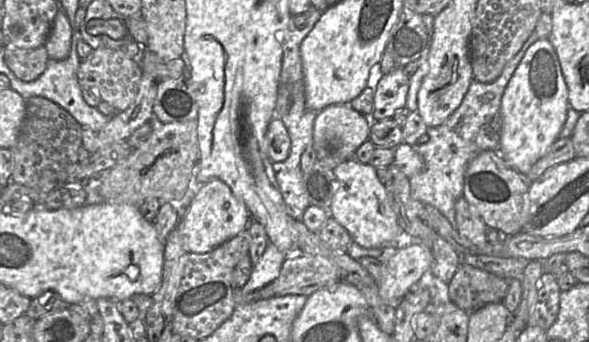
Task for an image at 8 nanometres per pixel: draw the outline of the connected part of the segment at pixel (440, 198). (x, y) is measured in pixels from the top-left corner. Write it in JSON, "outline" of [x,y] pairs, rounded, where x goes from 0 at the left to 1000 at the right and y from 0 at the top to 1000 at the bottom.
{"outline":[[[908,91],[896,108],[883,149],[857,190],[849,222],[834,243],[803,231],[781,310],[747,368],[725,371],[705,424],[698,424],[720,471],[720,494],[694,520],[703,582],[728,596],[774,667],[772,591],[786,573],[788,509],[796,474],[825,439],[847,442],[851,409],[851,289],[873,208],[895,143],[915,114]]]}

